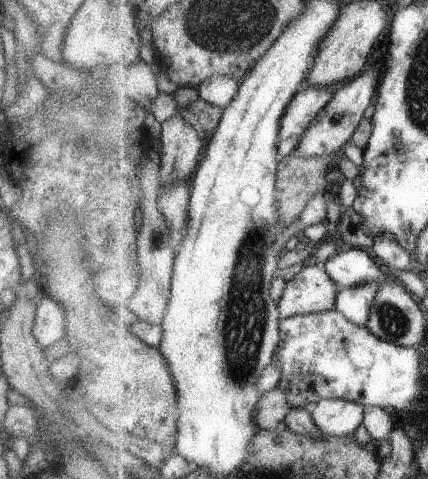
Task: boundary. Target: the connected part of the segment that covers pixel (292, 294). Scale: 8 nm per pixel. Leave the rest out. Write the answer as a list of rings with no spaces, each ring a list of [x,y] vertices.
[[[305,265],[287,283],[278,306],[282,319],[297,315],[307,315],[336,309],[339,286],[325,268]]]

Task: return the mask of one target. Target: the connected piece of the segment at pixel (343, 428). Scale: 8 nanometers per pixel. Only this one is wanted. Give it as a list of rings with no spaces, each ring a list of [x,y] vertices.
[[[341,398],[323,399],[310,411],[315,424],[331,437],[345,437],[354,434],[364,425],[365,410],[363,404]]]

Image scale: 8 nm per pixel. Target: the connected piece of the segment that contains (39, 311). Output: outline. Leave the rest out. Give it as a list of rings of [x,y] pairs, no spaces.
[[[47,294],[37,303],[31,334],[42,351],[62,338],[63,310],[59,302]]]

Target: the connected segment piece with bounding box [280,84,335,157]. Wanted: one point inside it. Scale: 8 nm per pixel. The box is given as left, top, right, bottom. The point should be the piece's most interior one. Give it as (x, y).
(306, 108)

